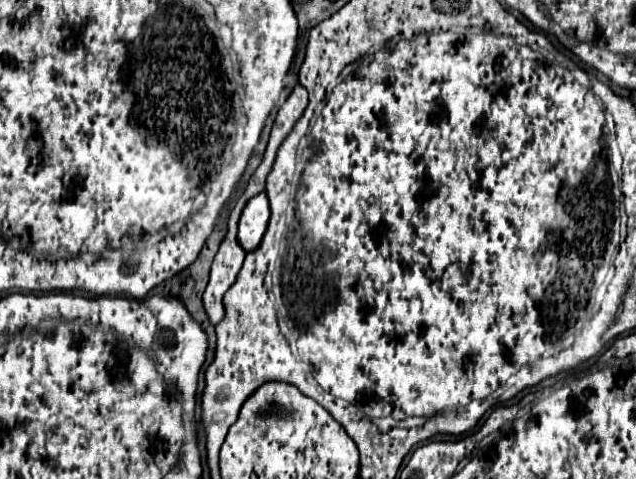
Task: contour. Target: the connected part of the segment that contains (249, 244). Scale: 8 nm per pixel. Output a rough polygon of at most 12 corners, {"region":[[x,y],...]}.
{"region":[[266,193],[248,201],[238,225],[246,251],[260,245],[268,221]]}

